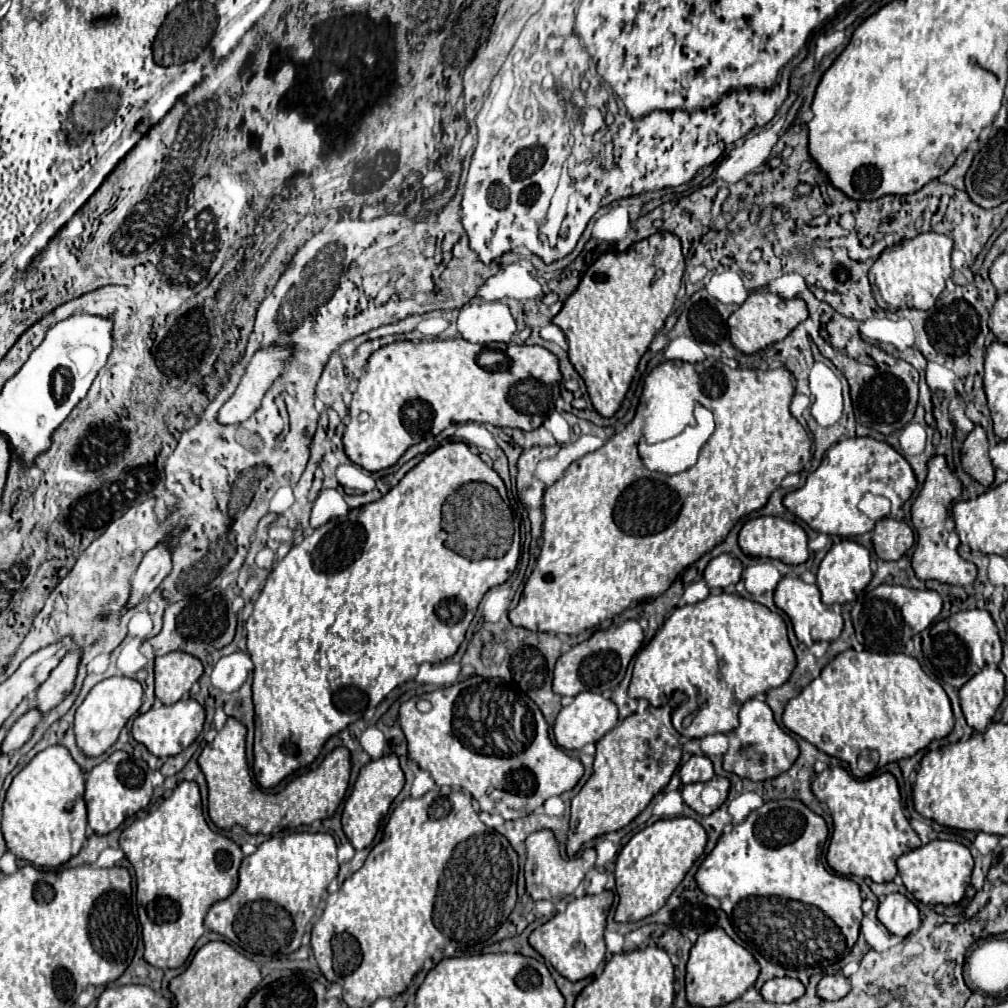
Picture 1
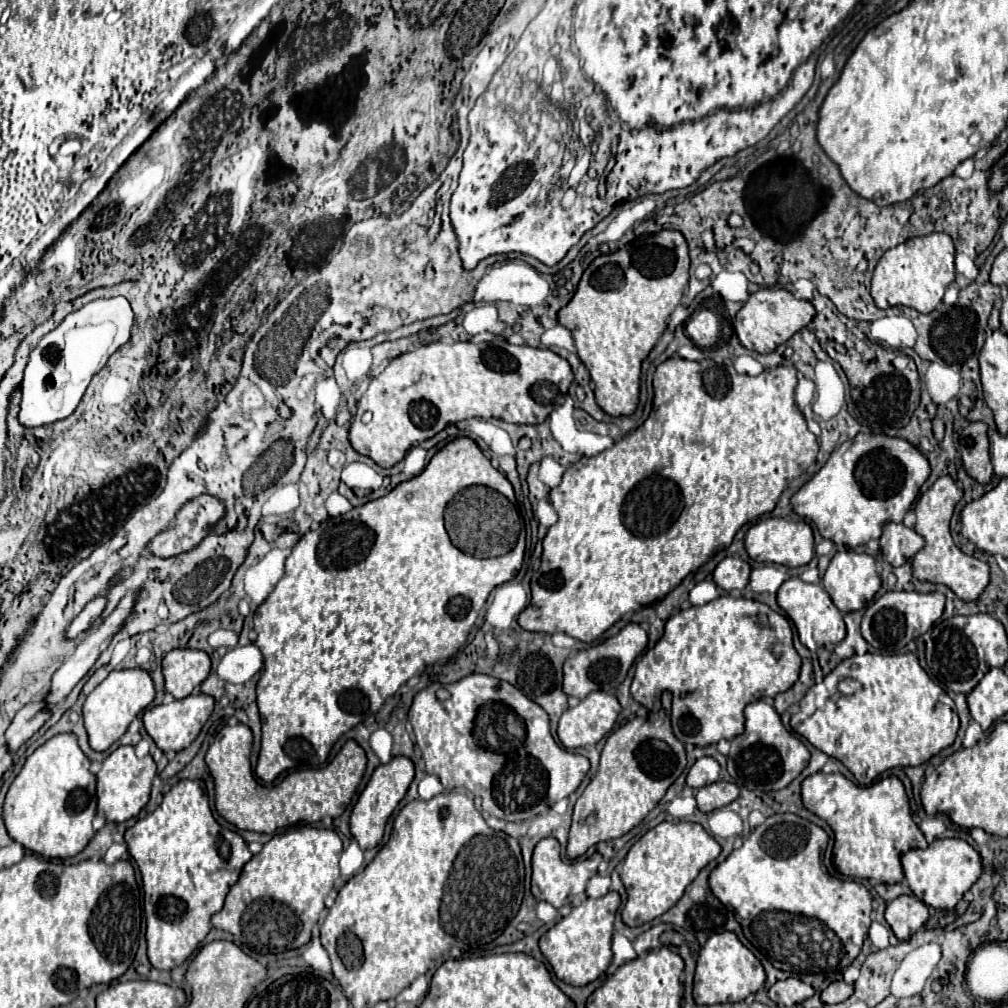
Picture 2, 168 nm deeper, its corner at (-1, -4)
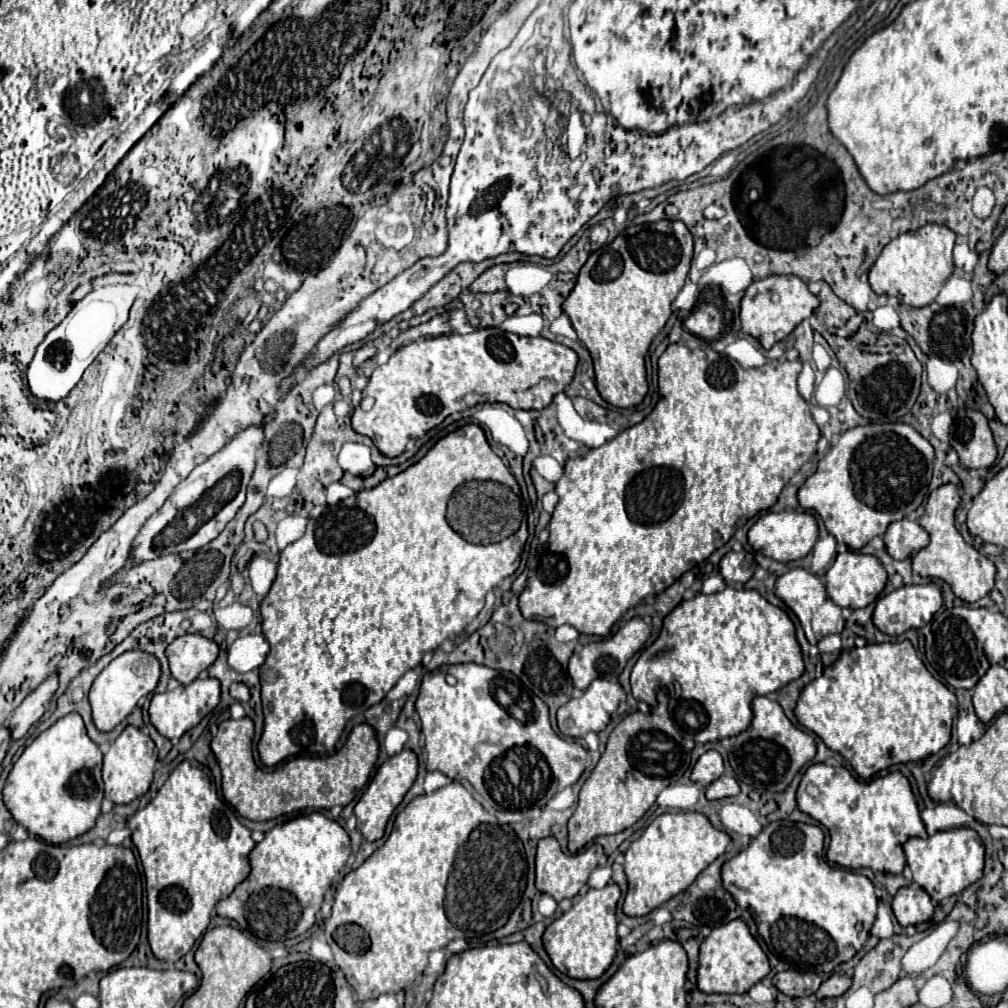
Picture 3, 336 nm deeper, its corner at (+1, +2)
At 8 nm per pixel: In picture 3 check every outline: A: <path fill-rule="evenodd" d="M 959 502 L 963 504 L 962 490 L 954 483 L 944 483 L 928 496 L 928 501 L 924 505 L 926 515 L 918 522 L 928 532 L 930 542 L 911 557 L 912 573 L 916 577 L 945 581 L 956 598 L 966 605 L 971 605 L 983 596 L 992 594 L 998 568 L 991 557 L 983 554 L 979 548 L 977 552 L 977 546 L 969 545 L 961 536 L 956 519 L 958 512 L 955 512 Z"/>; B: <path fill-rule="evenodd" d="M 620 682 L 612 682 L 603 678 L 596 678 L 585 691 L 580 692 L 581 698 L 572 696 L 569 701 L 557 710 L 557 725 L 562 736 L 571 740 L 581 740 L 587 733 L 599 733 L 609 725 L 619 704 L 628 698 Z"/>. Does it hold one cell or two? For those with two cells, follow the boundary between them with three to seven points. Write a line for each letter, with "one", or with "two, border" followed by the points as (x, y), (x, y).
A: one
B: one

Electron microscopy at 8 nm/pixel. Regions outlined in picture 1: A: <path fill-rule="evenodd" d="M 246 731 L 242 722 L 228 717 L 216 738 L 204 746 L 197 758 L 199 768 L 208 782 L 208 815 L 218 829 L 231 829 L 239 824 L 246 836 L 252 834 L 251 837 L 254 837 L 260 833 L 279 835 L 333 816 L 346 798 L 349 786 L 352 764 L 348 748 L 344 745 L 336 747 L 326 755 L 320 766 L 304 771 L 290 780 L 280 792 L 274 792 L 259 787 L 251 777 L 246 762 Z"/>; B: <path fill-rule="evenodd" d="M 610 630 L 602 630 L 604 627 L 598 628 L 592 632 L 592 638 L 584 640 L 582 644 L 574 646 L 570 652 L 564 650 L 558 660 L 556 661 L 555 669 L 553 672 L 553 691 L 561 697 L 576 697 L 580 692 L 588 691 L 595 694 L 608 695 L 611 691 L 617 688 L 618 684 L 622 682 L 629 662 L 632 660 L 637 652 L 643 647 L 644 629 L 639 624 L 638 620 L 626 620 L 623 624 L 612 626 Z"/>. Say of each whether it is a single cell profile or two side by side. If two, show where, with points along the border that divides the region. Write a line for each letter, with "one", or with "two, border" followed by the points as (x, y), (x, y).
A: one
B: one

